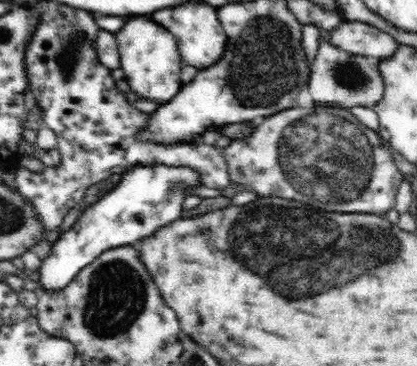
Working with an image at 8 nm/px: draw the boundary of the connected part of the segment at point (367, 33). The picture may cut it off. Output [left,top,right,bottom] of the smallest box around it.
[328,21,401,61]

